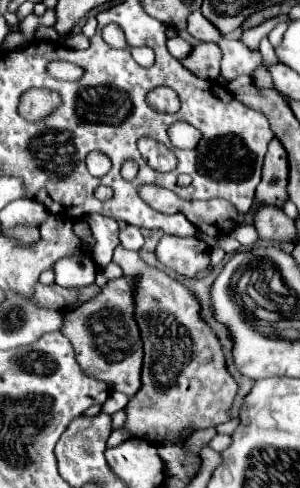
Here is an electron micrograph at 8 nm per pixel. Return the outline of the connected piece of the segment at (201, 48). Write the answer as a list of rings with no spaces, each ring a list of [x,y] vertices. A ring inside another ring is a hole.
[[[196,43],[188,53],[188,57],[182,59],[180,63],[196,77],[214,81],[220,73],[220,59],[222,59],[222,53],[216,43]]]

